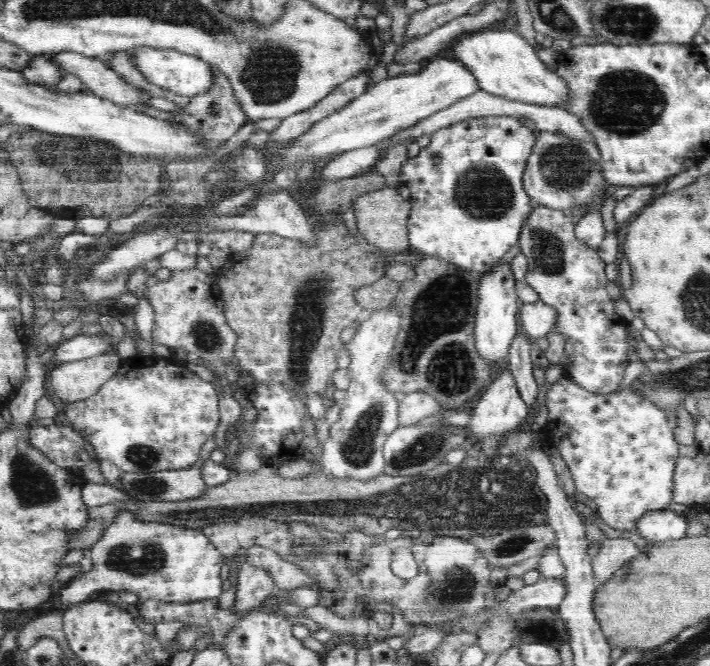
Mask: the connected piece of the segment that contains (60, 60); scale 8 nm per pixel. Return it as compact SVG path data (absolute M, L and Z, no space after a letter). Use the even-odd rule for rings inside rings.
M72 51L53 53L51 57L64 73L78 76L85 90L116 105L136 109L138 104L148 106L147 101L152 99L150 94L139 90L138 86L124 82L119 74L96 57L85 57Z

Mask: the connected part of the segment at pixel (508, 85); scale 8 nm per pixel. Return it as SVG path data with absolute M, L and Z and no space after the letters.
M512 30L474 31L458 38L449 46L451 53L475 75L480 90L513 101L540 106L570 106L570 86L554 71L550 71L538 57L537 48Z

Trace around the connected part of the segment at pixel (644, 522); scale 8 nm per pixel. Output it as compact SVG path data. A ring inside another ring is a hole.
M669 509L648 511L638 520L637 533L646 540L647 546L685 537L686 532L688 523L684 514Z

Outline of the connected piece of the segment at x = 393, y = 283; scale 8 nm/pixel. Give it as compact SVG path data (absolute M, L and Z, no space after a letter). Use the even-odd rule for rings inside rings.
M385 275L372 282L370 286L364 286L356 290L354 298L360 304L364 313L384 311L390 304L402 282L388 278Z

